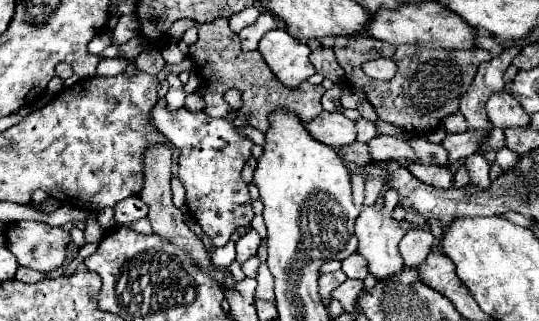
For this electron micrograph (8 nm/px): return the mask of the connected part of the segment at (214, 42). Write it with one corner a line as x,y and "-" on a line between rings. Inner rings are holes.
215,18
213,22
199,26
199,40
193,46
189,46
189,58
193,58
197,62
195,72
201,76
203,84
207,86
205,96
203,96
203,100
207,102
205,112
213,118
225,118
229,114
227,102
223,100
223,94
229,88
241,90
241,94
243,94
241,115
245,115
247,122
261,132
265,132
269,128
269,114
275,108
293,110
303,120
303,124
307,124
309,120
313,120
317,114
323,112
321,96
323,96
325,88
321,84
313,86
309,82
303,82
297,90
283,86
275,78
275,74
271,72
271,68
267,66
267,62
263,60
263,56
257,50
245,52
241,48
237,34
231,32
231,28
229,28
227,18

